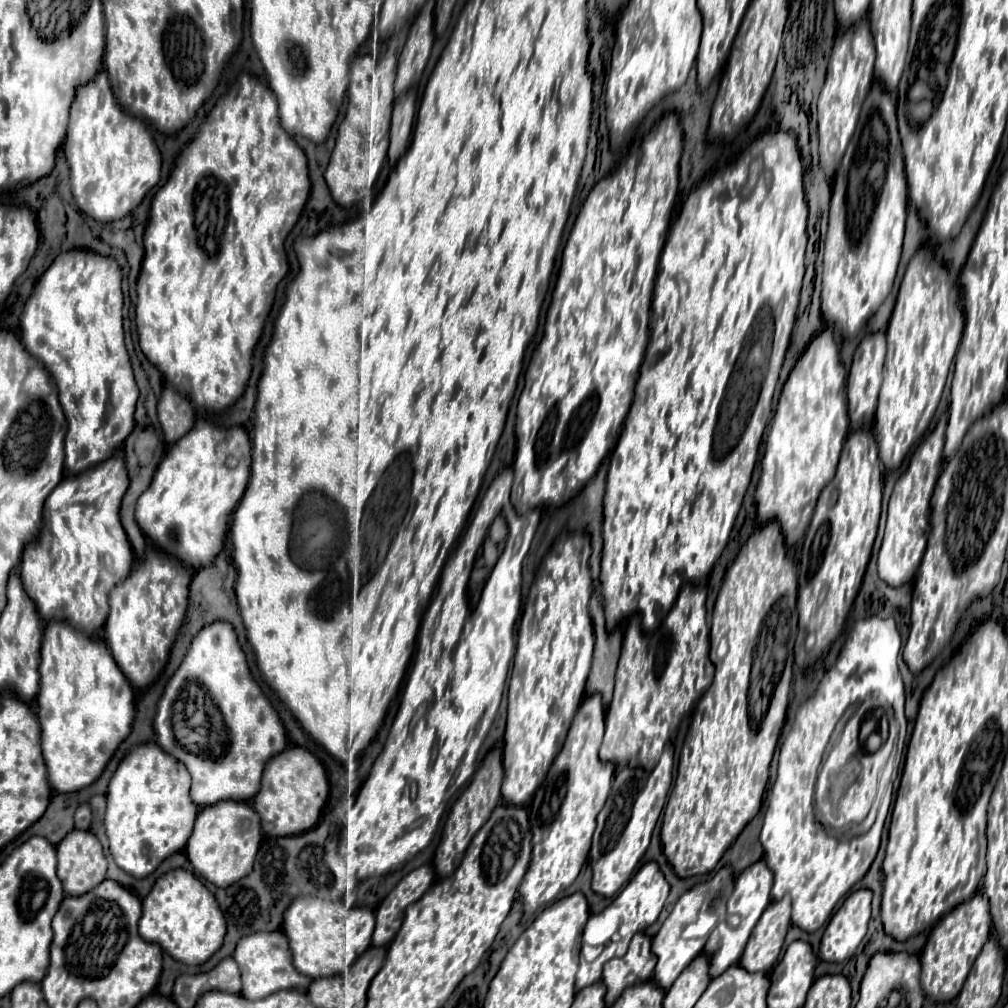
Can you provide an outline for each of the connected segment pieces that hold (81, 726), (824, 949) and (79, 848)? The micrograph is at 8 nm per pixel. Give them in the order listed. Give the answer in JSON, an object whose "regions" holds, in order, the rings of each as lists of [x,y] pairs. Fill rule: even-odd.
{"regions":[[[[48,623],[46,629],[44,629],[44,643],[42,643],[42,661],[40,661],[40,693],[36,697],[36,703],[38,703],[38,721],[40,721],[40,727],[42,727],[42,751],[44,751],[44,761],[46,761],[46,767],[48,767],[48,781],[50,781],[50,787],[54,793],[74,793],[74,791],[80,791],[88,785],[92,785],[104,771],[104,767],[108,765],[110,757],[114,755],[114,751],[118,749],[118,745],[130,735],[132,731],[132,721],[134,721],[134,689],[130,687],[130,683],[126,681],[126,677],[122,675],[122,671],[118,671],[118,665],[114,663],[108,647],[104,641],[94,641],[86,635],[82,635],[80,631],[74,631],[74,627],[70,627],[68,623]]],[[[860,889],[846,897],[842,907],[830,919],[818,957],[826,963],[842,963],[854,955],[868,931],[872,891]]],[[[70,831],[60,845],[58,851],[58,879],[62,881],[64,895],[84,895],[86,891],[92,891],[106,879],[106,859],[102,853],[102,845],[90,831]]]]}

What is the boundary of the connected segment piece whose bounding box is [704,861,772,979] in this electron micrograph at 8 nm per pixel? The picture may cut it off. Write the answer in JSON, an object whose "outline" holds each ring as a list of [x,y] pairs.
{"outline":[[[758,861],[754,865],[750,865],[748,869],[744,869],[734,883],[734,893],[728,899],[728,915],[722,923],[718,923],[718,927],[712,931],[704,953],[710,957],[710,977],[718,977],[722,975],[728,967],[736,965],[742,957],[742,951],[746,949],[748,937],[752,933],[752,929],[756,927],[758,919],[762,917],[762,911],[766,911],[766,907],[772,903],[770,897],[770,889],[772,889],[772,871],[766,867],[764,861]]]}

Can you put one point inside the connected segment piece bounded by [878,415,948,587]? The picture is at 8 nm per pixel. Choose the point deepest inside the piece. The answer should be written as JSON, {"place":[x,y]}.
{"place":[908,527]}

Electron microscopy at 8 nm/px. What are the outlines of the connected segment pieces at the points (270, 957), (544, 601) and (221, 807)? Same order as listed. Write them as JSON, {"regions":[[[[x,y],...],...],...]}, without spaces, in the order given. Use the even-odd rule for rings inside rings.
{"regions":[[[[260,931],[260,933],[240,939],[240,943],[236,945],[236,951],[234,951],[234,961],[238,963],[240,973],[242,973],[242,995],[250,1001],[268,997],[276,991],[284,991],[284,989],[306,991],[308,985],[312,983],[310,977],[306,977],[294,969],[290,945],[282,931],[274,931],[274,933]]],[[[560,535],[544,557],[524,607],[508,689],[502,783],[504,801],[516,807],[522,807],[542,785],[584,697],[594,649],[594,631],[588,615],[593,582],[588,565],[590,553],[588,535]]],[[[222,801],[216,803],[214,807],[200,809],[192,837],[184,853],[192,863],[196,875],[204,877],[216,887],[230,887],[232,883],[250,875],[260,841],[262,841],[262,829],[258,813],[248,803]]]]}

